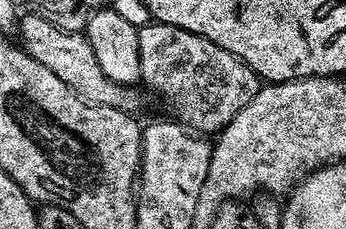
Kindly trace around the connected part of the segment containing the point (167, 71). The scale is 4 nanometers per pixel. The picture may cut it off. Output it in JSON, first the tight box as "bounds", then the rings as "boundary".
{"bounds":[138,21,262,137],"boundary":[[[155,21],[149,22],[149,27],[141,26],[138,37],[138,61],[140,62],[140,78],[143,86],[148,86],[158,98],[164,102],[164,107],[169,111],[171,118],[193,133],[205,137],[215,136],[260,91],[262,80],[259,75],[250,69],[234,53],[222,49],[222,45],[214,45],[214,41],[206,41],[198,33],[190,33],[186,29],[178,29],[174,25],[166,25]]]}

